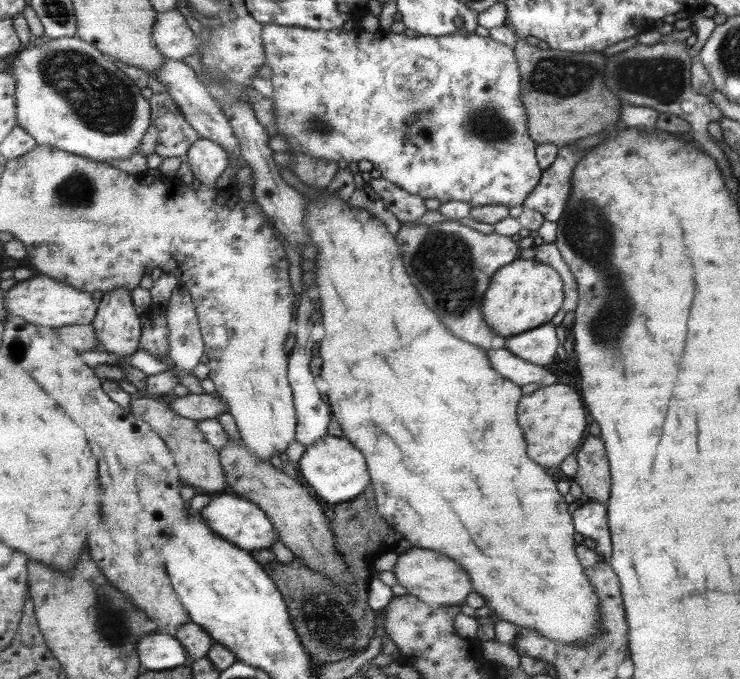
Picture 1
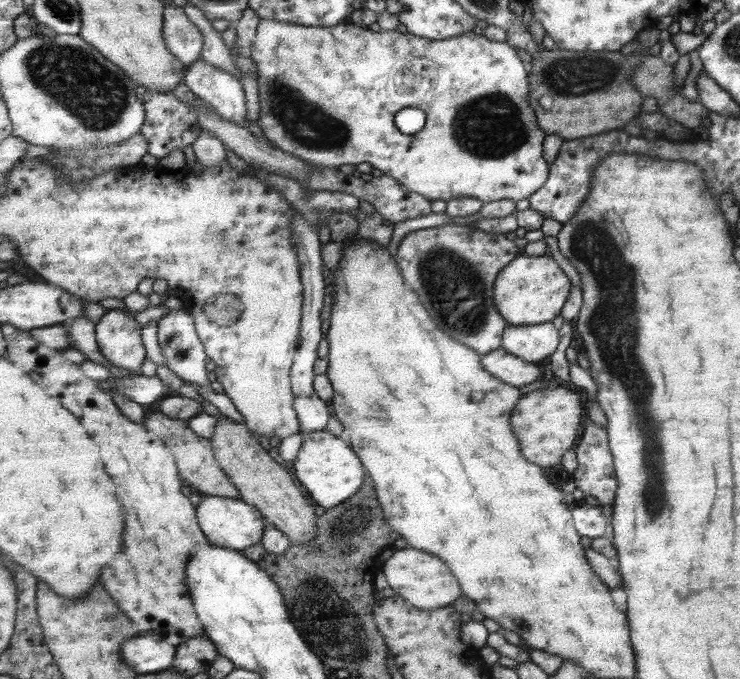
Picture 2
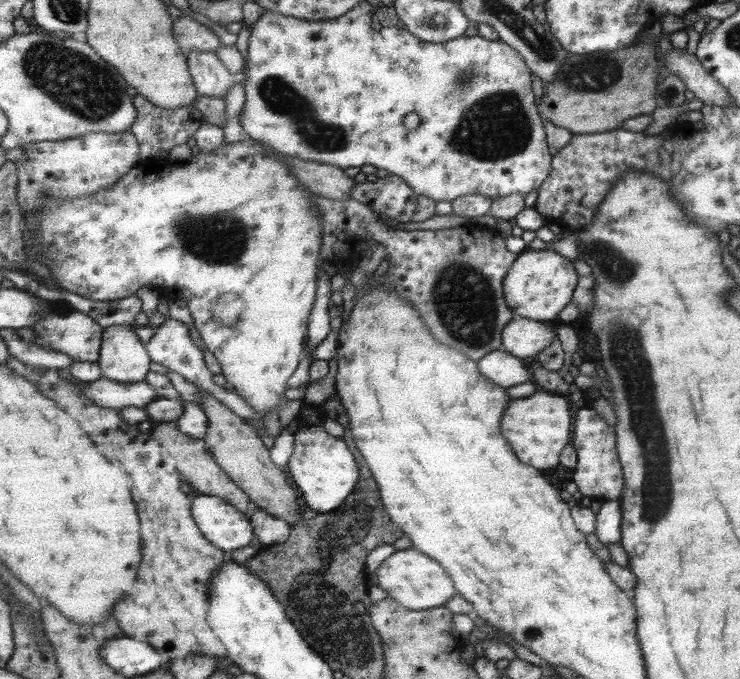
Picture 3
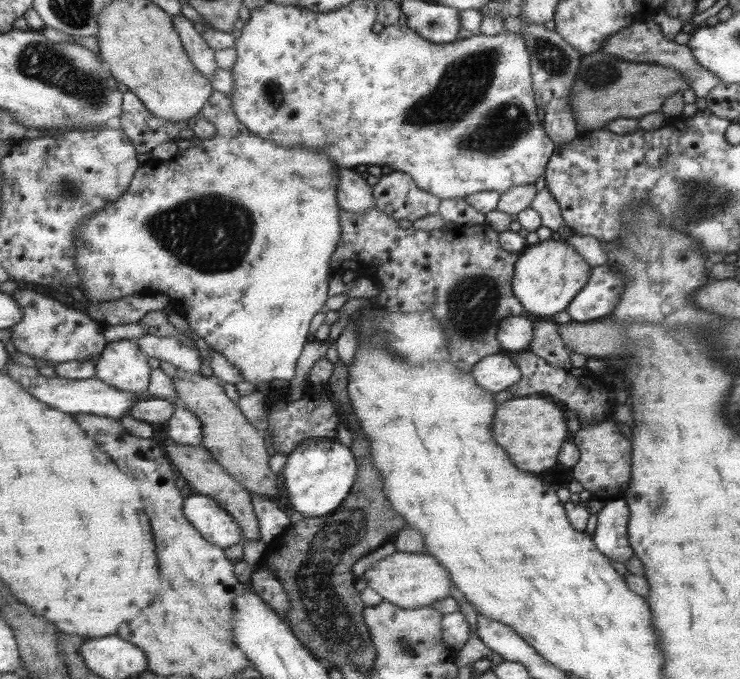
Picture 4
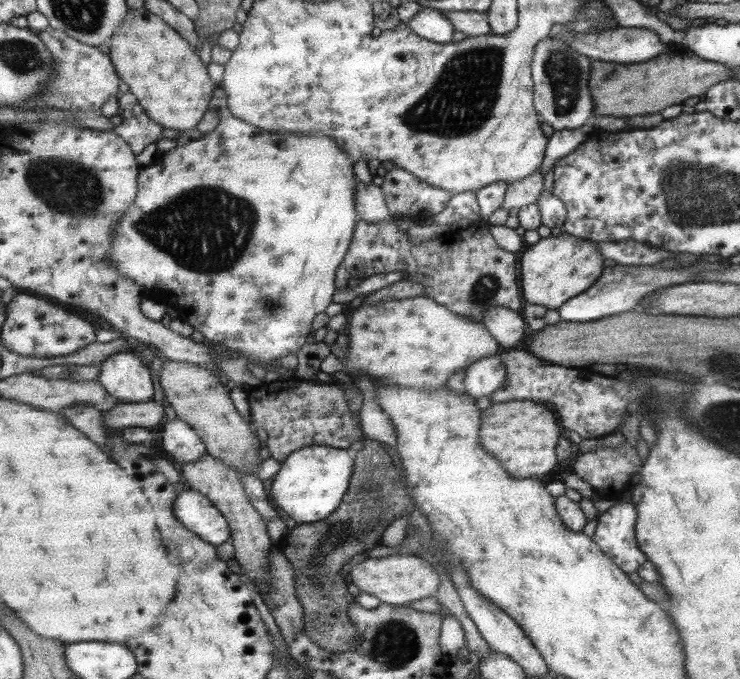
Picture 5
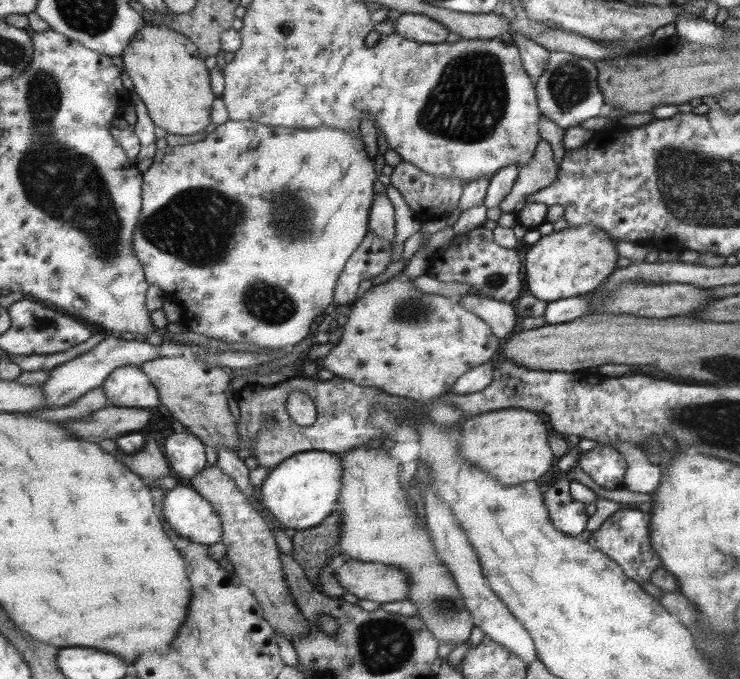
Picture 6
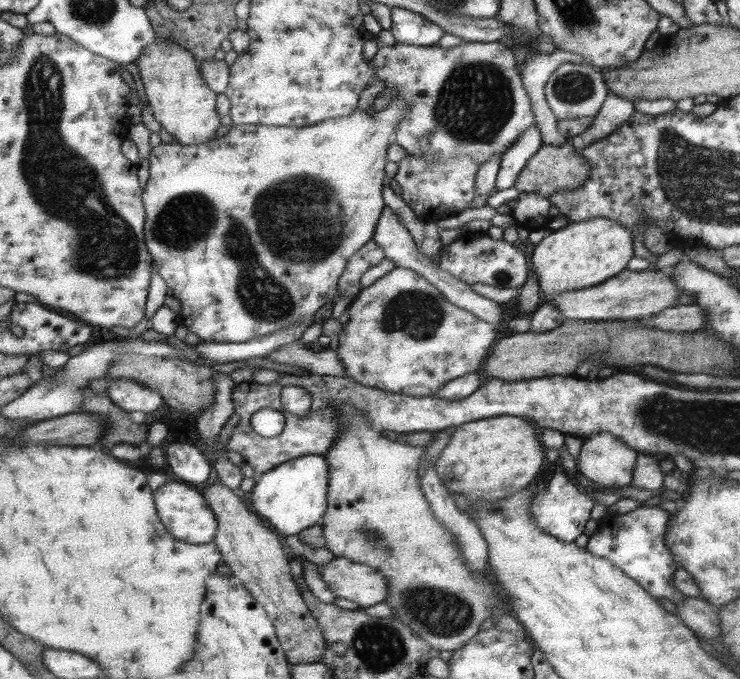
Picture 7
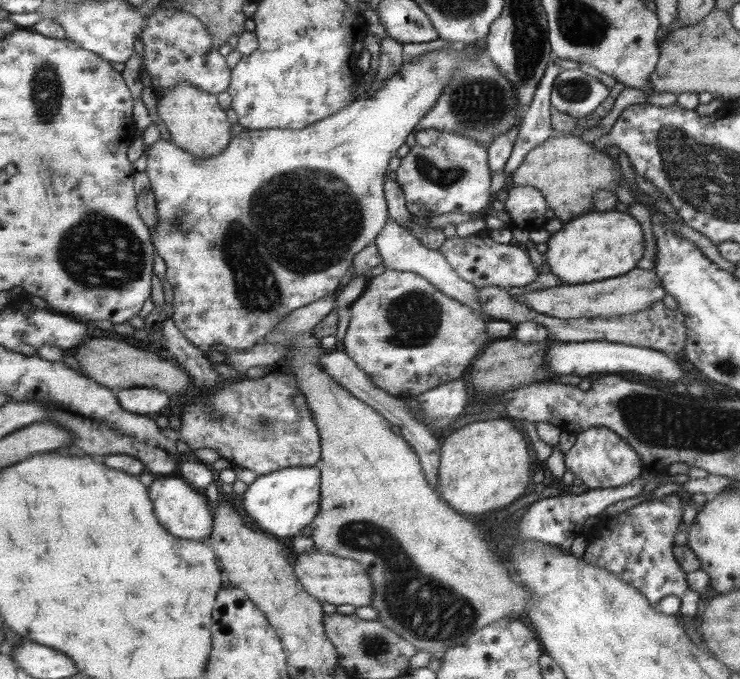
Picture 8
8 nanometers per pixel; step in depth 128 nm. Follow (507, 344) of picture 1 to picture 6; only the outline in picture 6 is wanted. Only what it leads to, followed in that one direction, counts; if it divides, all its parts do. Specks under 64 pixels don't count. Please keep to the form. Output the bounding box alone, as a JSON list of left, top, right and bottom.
[460,296,520,340]

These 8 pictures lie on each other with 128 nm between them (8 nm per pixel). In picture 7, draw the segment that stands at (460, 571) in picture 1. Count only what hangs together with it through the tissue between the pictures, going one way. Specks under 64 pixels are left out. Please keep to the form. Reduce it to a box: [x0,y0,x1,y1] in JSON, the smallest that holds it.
[317,557,388,609]

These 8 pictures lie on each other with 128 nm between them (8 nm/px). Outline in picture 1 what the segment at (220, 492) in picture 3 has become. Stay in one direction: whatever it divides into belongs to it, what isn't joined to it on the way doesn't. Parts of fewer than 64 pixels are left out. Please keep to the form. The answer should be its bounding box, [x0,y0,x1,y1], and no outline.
[128,394,227,494]

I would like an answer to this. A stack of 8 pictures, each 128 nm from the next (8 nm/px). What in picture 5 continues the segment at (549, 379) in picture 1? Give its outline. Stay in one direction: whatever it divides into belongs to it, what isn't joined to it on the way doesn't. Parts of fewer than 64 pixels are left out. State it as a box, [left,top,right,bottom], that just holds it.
[464,356,506,399]

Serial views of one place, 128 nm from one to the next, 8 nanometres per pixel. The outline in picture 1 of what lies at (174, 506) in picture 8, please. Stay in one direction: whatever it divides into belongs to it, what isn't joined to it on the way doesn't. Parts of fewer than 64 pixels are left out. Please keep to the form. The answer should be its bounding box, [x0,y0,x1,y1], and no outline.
[197,491,277,552]

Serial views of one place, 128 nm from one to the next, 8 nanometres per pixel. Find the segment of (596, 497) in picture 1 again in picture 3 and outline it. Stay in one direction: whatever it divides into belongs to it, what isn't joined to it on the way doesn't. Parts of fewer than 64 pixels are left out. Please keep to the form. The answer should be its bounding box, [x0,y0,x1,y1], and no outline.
[572,408,623,502]

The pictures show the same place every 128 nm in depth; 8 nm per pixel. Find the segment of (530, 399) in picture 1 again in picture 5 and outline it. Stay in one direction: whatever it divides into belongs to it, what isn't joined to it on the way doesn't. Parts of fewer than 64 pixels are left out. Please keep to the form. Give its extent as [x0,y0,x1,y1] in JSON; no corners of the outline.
[483,402,559,479]

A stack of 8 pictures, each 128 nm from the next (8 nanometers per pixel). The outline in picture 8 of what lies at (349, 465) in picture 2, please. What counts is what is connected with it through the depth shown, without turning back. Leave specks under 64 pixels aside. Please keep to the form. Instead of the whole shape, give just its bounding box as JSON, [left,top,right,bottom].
[239,466,321,538]

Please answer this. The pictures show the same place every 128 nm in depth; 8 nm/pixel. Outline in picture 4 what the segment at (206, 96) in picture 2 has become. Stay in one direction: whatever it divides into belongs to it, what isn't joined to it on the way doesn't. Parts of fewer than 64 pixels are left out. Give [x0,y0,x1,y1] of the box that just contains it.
[171,15,218,79]

